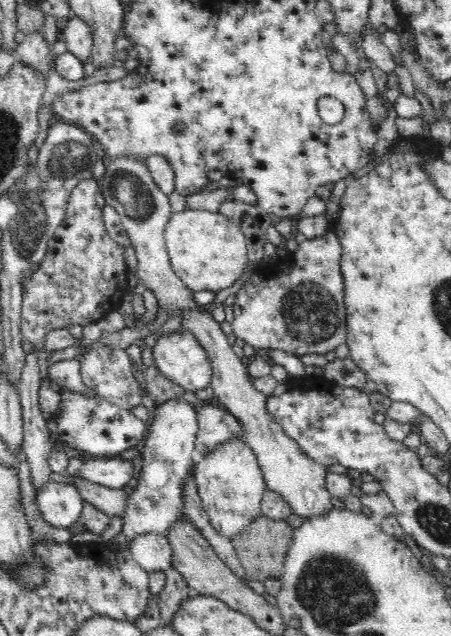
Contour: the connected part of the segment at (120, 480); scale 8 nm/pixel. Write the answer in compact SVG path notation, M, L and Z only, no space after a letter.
M128 457L81 460L77 475L92 484L125 489L132 478L132 461Z

